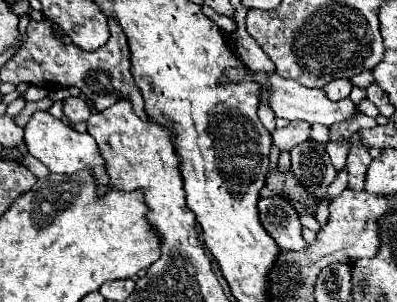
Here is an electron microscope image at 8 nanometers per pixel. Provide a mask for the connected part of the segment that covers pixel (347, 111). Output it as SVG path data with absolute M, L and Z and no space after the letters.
M234 69L234 71L226 71L222 81L238 81L238 79L256 79L260 85L262 85L262 97L266 97L266 87L272 89L272 95L270 95L270 107L274 111L276 117L284 117L288 121L308 121L308 123L320 123L320 125L326 125L326 127L332 127L334 123L340 123L340 121L346 121L346 119L352 119L356 117L360 111L358 107L346 97L346 99L340 99L340 101L330 101L324 93L324 89L310 89L310 87L304 87L292 79L282 79L278 77L276 73L272 73L270 77L266 77L264 73L248 73L244 69Z

